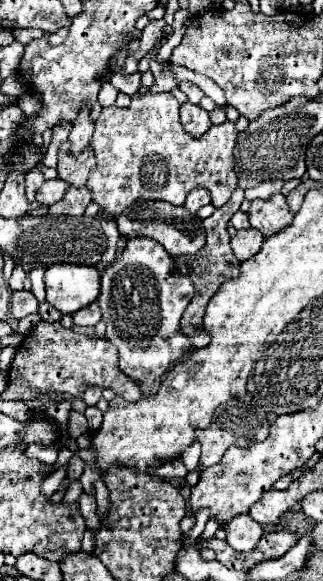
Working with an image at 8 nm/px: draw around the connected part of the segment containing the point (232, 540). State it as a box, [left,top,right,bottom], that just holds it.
[226,515,262,551]

